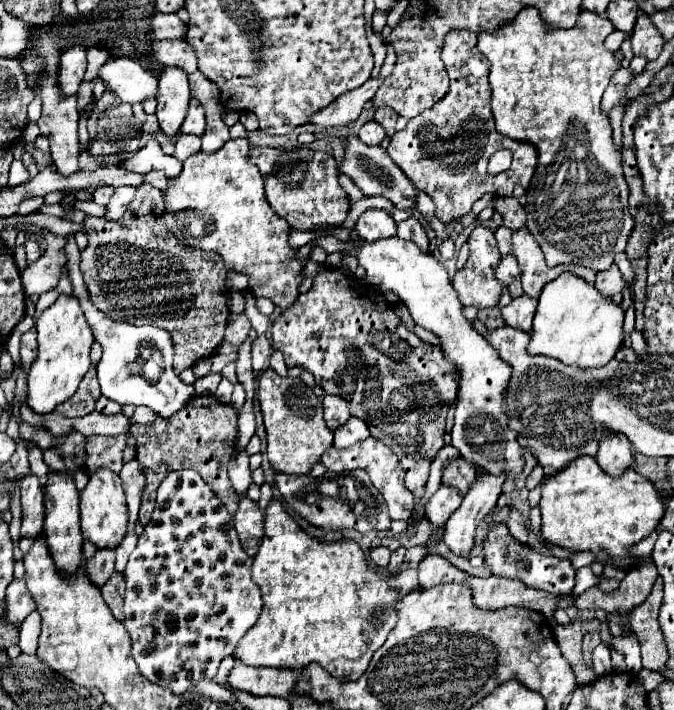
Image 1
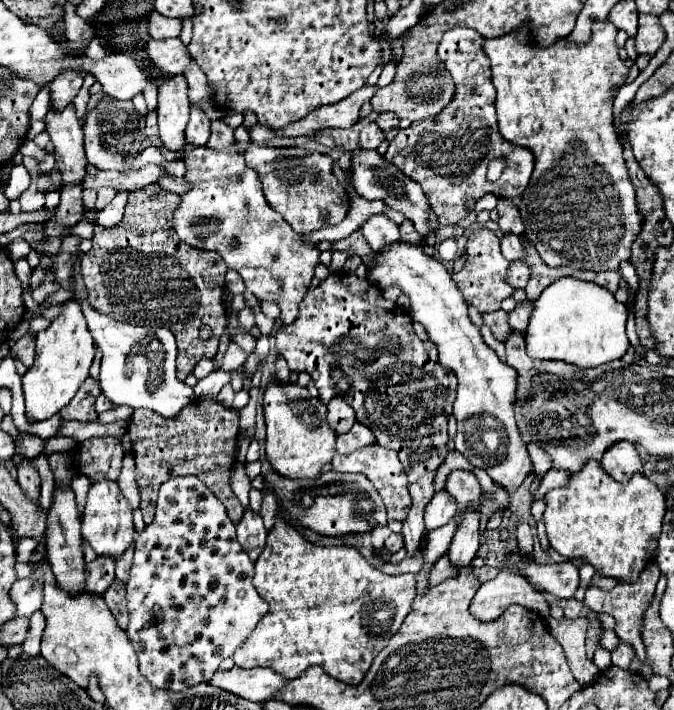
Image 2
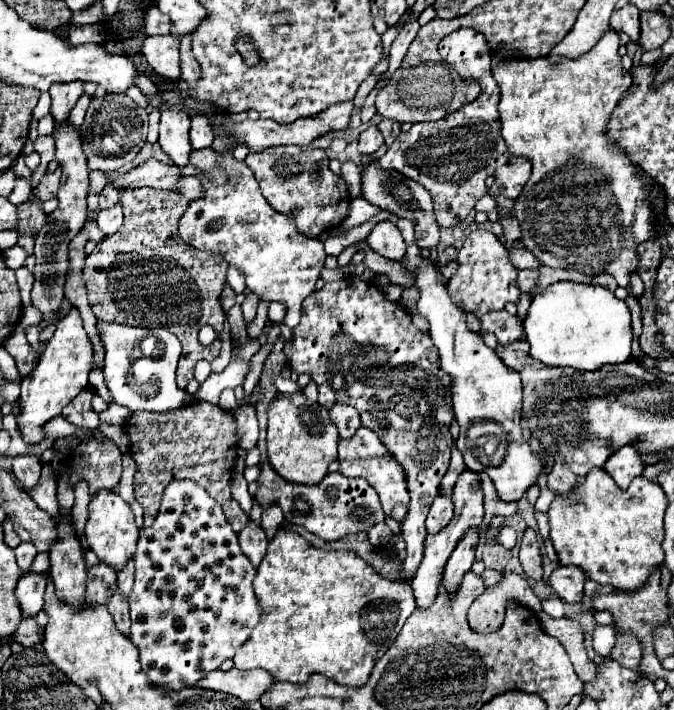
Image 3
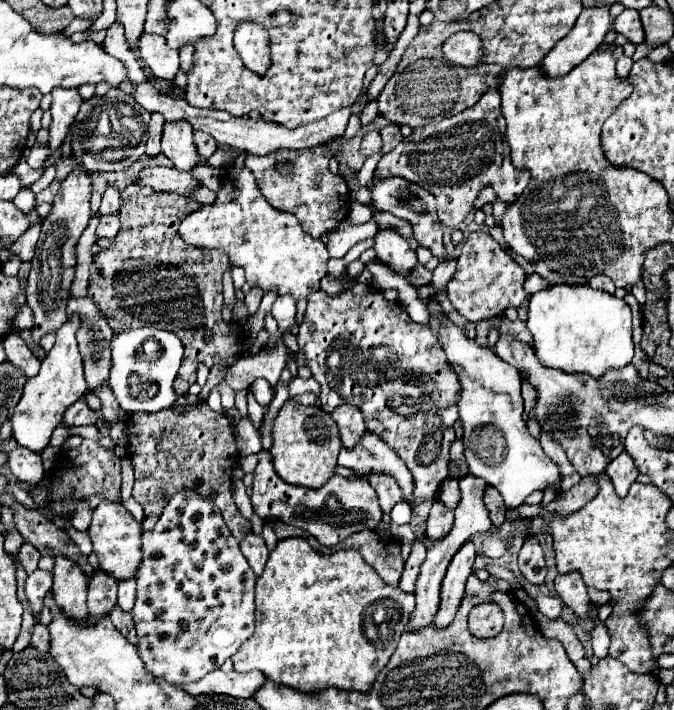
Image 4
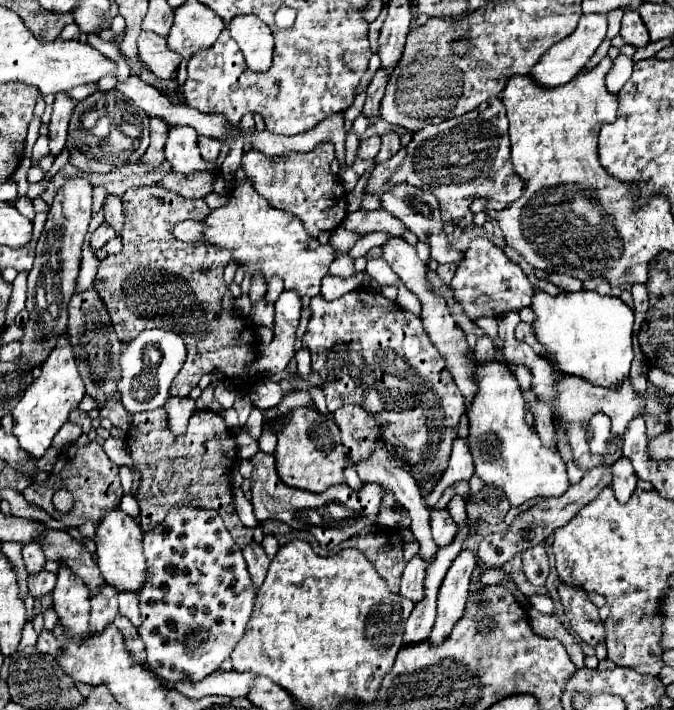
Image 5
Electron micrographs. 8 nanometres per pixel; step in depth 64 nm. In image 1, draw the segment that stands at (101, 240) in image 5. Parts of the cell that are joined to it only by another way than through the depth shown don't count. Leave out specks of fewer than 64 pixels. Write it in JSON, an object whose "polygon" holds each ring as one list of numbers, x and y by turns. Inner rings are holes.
{"polygon":[[120,186,120,188,116,188,112,200,106,206,108,212,106,212,104,218,108,218,108,220,120,220,124,216,124,212,126,212,128,204,132,202,134,194,136,194,136,186]]}

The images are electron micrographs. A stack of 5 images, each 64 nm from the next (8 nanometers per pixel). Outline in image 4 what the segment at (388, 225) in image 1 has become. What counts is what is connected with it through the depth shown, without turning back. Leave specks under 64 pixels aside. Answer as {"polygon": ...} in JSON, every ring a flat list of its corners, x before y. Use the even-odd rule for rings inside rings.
{"polygon":[[382,228,374,236,374,246,376,258,382,260,384,264,390,264,396,272,406,274,410,268,418,264,416,252,408,246,408,242,392,228]]}

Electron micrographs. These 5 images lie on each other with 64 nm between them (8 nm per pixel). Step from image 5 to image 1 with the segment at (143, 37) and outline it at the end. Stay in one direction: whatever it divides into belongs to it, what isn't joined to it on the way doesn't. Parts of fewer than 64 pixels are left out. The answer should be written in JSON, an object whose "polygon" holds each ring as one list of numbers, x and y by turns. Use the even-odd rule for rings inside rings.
{"polygon":[[160,40,152,44,154,56,164,66,178,66,188,74,198,70,196,50,186,40]]}

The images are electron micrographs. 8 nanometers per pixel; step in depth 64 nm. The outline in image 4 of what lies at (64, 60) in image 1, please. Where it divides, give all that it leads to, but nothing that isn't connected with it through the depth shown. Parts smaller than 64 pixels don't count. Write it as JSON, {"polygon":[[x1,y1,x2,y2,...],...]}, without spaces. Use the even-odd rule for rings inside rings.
{"polygon":[[54,88,52,92,52,124,50,124,50,148,56,150,66,134,70,124,74,122,74,116,78,114,78,108,82,106,82,98,78,94,78,88]]}

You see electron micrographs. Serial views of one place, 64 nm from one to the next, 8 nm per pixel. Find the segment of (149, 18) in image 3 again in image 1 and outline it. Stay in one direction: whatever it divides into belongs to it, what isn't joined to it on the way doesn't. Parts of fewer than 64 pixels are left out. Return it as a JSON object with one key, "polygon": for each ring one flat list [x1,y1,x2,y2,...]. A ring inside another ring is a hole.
{"polygon":[[156,14,152,20,152,30,156,40,168,40,168,38,184,38,186,24,176,14]]}

